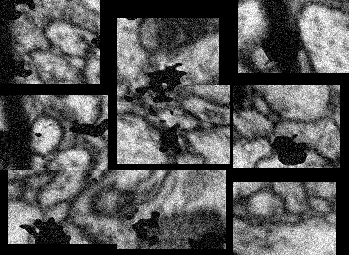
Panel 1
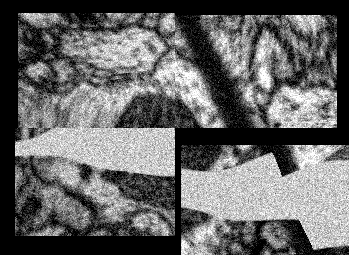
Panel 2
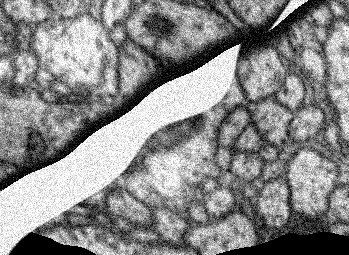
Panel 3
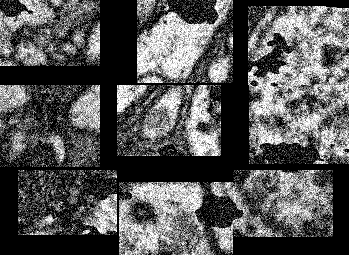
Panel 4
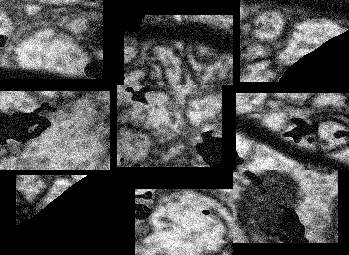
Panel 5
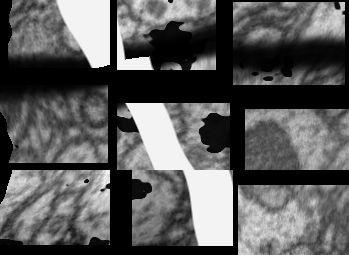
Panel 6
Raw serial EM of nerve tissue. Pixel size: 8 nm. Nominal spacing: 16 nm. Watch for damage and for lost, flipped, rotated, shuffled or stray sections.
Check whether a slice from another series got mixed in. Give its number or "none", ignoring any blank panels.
4

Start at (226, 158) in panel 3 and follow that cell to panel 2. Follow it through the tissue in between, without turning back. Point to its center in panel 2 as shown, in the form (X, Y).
(249, 235)

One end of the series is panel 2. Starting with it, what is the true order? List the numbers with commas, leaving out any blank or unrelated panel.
2, 3, 1, 6, 5

